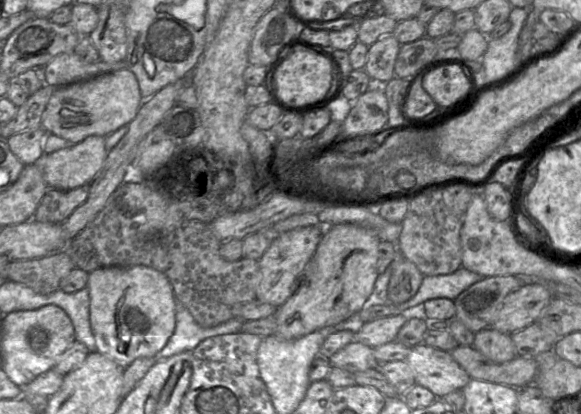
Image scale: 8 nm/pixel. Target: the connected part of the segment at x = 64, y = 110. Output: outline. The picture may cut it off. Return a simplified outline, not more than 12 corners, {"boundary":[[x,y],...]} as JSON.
{"boundary":[[129,69],[56,88],[41,127],[77,144],[128,125]]}

